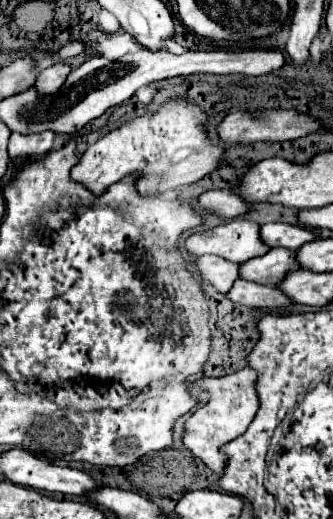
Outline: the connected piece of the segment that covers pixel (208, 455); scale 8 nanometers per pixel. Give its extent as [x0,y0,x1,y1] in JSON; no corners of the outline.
[183,368,259,474]

